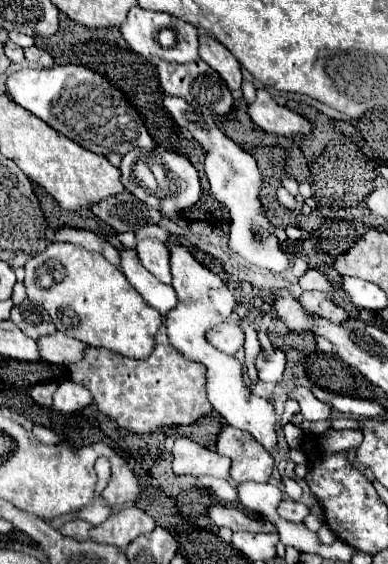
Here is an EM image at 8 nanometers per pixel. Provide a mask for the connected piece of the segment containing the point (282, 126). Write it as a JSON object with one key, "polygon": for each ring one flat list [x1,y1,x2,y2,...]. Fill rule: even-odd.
{"polygon":[[257,89,257,99,249,105,249,117,257,127,273,135,293,137,297,133,311,133,311,123,299,113,277,105,267,89]]}

